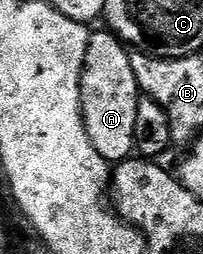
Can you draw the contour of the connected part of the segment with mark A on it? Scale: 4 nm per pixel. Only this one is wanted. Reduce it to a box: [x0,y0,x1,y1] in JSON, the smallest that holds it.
[80,32,142,163]

